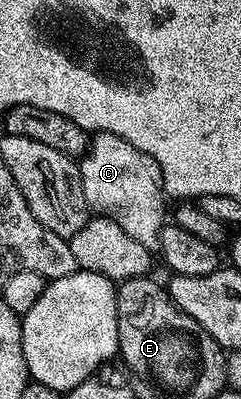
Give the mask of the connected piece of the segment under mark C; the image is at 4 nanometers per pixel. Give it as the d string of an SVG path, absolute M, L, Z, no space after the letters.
M95 132L89 137L88 147L77 166L87 209L116 222L116 226L136 238L140 246L157 249L164 223L162 211L168 200L162 190L162 175L156 158L114 132Z

